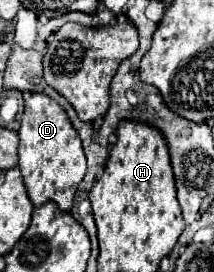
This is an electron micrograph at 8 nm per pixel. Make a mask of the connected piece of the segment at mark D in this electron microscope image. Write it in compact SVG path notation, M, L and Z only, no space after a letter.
M24 93L24 113L18 137L18 167L22 171L30 201L34 205L56 201L62 211L70 211L76 189L86 173L86 157L78 131L74 131L66 111L62 111L62 107L48 95Z

